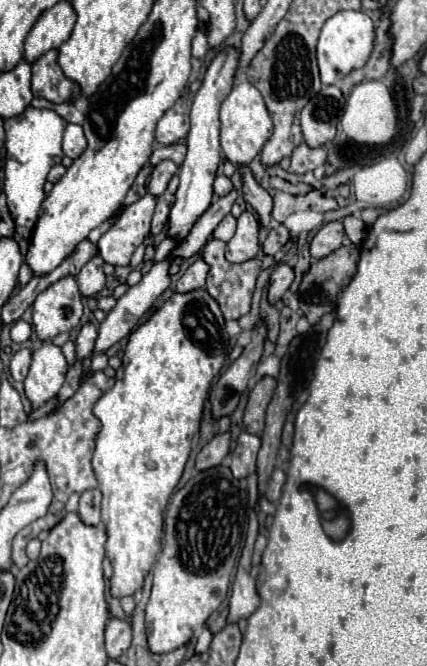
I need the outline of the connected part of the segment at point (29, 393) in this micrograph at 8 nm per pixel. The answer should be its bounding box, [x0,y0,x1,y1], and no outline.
[24,341,68,409]

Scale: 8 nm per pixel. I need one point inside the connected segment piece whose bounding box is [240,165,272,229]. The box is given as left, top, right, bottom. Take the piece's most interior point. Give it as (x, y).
(261, 202)

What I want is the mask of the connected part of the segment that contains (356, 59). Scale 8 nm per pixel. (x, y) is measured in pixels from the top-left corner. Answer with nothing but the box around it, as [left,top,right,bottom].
[318,11,374,85]

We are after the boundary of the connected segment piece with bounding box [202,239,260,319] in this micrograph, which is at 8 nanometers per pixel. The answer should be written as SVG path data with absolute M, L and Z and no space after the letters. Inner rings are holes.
M210 239L202 249L202 259L210 265L206 289L218 301L218 305L224 313L224 319L240 319L242 315L246 315L250 311L250 299L252 299L252 293L254 293L256 277L260 273L260 261L252 259L252 261L234 265L234 263L226 261L224 251L226 251L226 243L220 241L220 239Z

